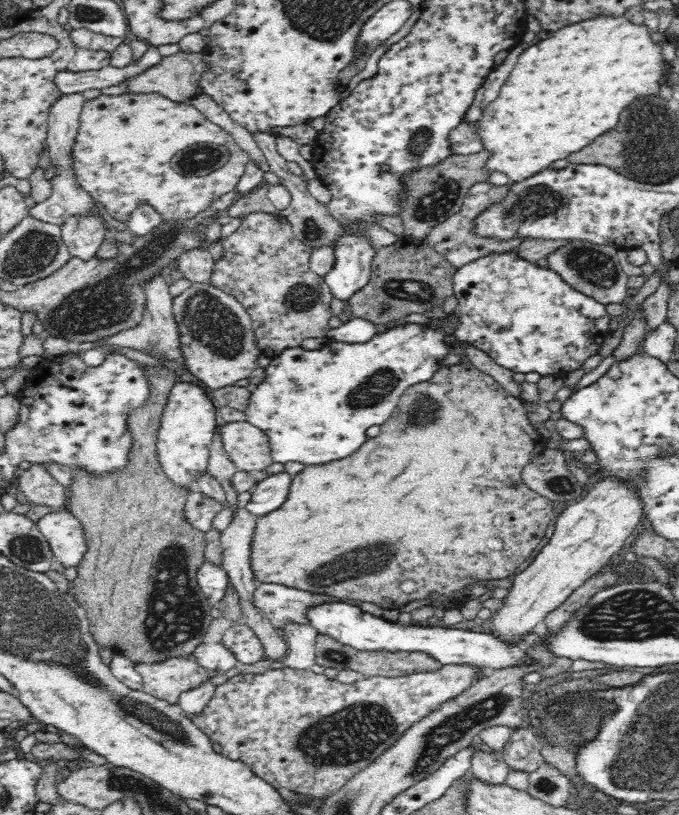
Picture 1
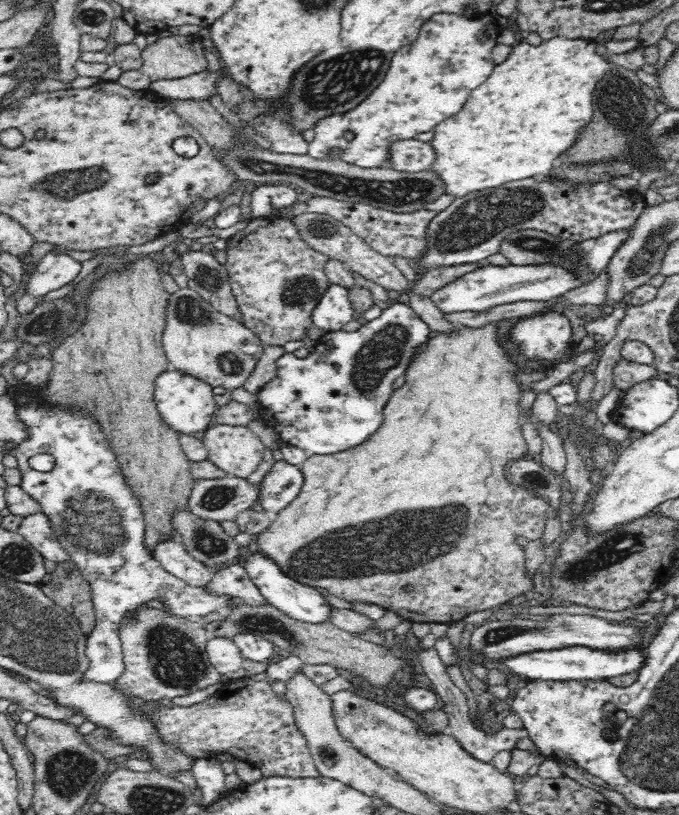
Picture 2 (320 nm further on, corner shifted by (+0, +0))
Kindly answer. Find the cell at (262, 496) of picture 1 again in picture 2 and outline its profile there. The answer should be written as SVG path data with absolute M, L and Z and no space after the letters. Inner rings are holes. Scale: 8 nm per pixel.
M284 459L276 461L260 484L257 502L263 510L274 516L298 496L303 482L299 466Z

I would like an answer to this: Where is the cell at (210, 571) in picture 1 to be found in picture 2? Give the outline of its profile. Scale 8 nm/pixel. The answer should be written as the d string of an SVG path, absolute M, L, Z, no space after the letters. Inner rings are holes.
M176 539L160 542L153 556L164 570L189 585L204 587L214 580L214 570L194 558L184 548L182 542Z

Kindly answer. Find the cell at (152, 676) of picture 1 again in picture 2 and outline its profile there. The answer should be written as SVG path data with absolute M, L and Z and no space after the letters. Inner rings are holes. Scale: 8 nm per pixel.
M139 605L129 611L120 625L120 640L123 648L125 670L115 683L120 691L130 693L144 703L157 703L160 699L172 699L184 696L196 690L206 689L219 682L221 674L210 662L205 649L209 634L200 622L186 617L164 614L156 607Z

